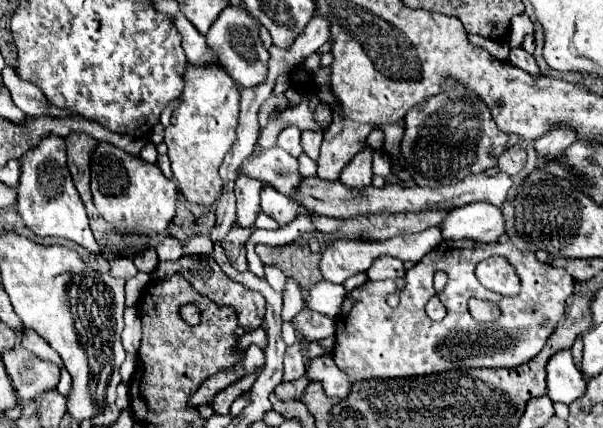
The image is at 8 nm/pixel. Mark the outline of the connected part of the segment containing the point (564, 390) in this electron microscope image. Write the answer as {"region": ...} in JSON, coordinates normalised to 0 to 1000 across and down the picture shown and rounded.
{"region":[[[944,818],[920,822],[907,850],[907,925],[917,939],[947,944],[970,916],[970,888],[954,860]]]}

